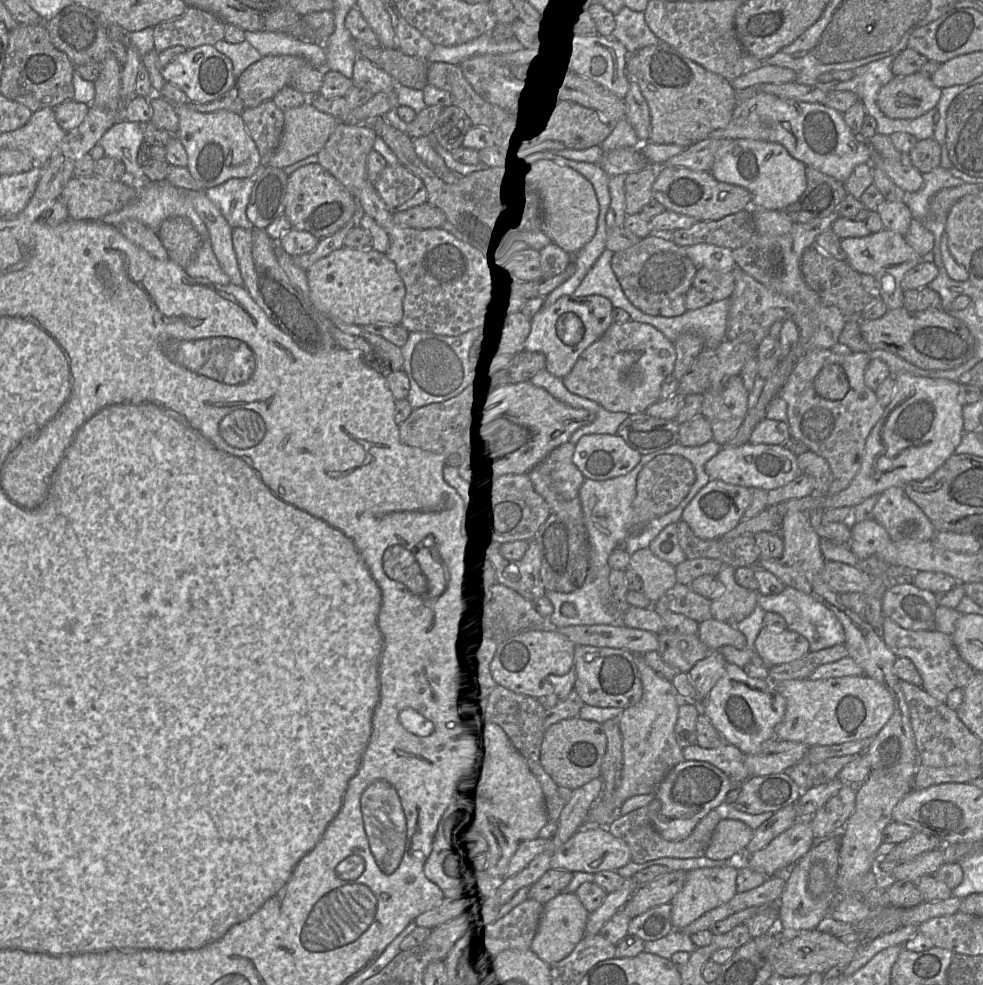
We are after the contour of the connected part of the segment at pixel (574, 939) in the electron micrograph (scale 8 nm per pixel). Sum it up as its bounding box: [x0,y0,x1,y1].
[530,893,589,965]

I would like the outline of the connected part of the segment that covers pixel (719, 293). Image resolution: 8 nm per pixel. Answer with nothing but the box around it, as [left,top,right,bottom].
[692,268,734,301]

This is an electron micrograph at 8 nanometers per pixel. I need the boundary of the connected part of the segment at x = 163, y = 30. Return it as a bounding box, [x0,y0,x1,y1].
[153,6,225,52]

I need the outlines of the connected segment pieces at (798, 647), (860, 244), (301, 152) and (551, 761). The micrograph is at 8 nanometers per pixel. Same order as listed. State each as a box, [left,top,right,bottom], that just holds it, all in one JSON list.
[[754,626,810,666],[841,229,922,310],[268,101,339,168],[540,717,607,790]]

